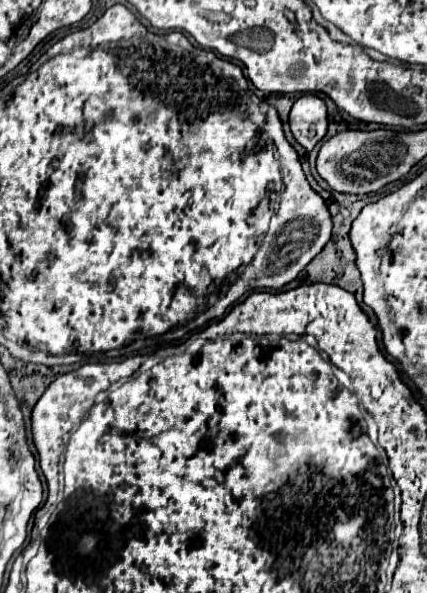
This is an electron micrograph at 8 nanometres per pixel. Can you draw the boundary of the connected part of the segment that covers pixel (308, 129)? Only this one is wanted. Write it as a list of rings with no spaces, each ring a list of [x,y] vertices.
[[[304,94],[294,102],[290,110],[290,130],[296,142],[306,152],[310,152],[324,138],[326,126],[328,126],[326,104],[318,96]]]

